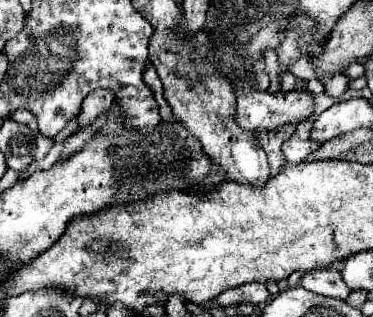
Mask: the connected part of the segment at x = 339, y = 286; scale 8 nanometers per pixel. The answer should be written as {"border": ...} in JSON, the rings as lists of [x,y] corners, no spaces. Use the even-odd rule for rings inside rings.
{"border":[[[318,267],[318,269],[304,271],[304,275],[300,277],[300,283],[304,289],[320,295],[328,295],[328,297],[346,299],[350,293],[346,283],[340,279],[340,273],[334,267]]]}

